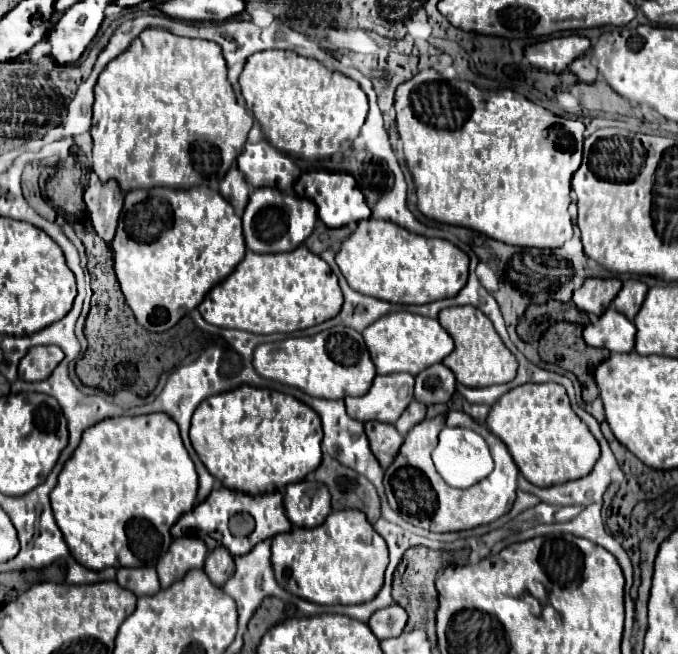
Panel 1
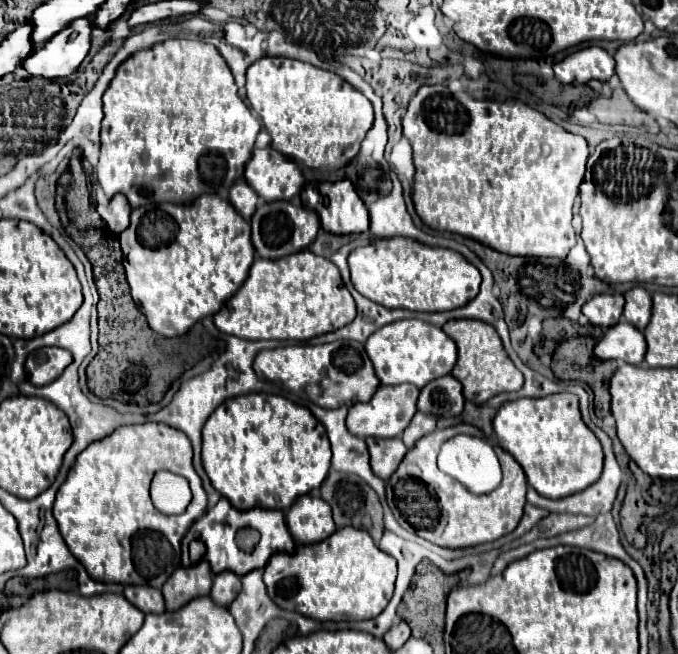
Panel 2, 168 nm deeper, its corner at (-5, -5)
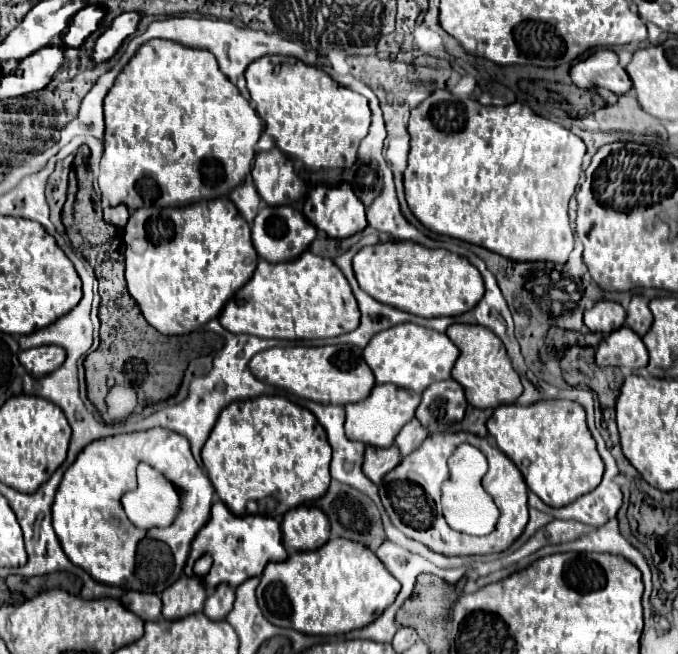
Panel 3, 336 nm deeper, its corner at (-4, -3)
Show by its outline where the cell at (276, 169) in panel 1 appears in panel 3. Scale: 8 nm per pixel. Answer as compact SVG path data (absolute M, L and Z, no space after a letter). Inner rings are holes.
M276 147L256 155L252 177L268 205L294 205L308 193L308 185L296 175L292 161Z

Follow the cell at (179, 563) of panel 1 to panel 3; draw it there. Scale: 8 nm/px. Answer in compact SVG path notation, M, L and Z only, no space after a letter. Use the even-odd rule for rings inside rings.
M180 577L170 589L162 593L164 619L182 619L202 611L206 597L204 583L198 577Z

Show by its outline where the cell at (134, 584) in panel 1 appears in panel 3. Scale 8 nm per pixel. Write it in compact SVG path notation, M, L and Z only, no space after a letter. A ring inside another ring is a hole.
M126 591L120 599L120 603L136 613L142 621L158 621L162 617L162 601L154 593L138 593L138 591Z

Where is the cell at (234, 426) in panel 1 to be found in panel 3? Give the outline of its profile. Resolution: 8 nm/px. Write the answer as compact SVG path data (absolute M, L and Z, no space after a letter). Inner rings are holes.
M262 395L254 401L228 405L220 413L218 425L214 425L214 433L210 433L202 449L202 463L222 503L226 503L234 515L282 519L284 513L292 507L318 499L326 493L330 485L330 455L332 449L328 445L326 431L322 429L322 425L318 425L316 417L308 409L280 395Z

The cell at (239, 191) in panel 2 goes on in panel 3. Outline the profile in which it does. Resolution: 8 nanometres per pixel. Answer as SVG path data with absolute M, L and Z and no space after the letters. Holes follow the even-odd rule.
M250 181L238 185L230 193L230 199L236 205L236 209L242 213L242 217L248 223L252 223L254 217L256 217L256 213L258 213L258 207L260 207L260 197L258 197L258 191L254 189L254 185Z

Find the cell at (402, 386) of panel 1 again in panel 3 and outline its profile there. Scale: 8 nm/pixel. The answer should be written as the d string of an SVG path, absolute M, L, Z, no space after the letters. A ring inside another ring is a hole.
M374 385L372 393L358 403L346 405L346 437L350 441L360 441L364 445L372 445L372 447L390 447L394 445L396 435L400 433L400 429L414 417L414 409L418 407L420 395L410 391L410 389L402 389L396 385Z

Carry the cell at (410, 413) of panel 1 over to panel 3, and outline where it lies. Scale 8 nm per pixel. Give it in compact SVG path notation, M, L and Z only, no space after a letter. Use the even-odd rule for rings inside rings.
M414 419L414 421L410 421L410 425L406 425L406 427L402 429L402 433L398 433L398 437L396 437L396 447L400 449L402 457L406 457L406 455L410 455L414 449L418 449L420 443L422 443L426 437L428 437L426 429L422 429L422 425L418 425L418 421Z

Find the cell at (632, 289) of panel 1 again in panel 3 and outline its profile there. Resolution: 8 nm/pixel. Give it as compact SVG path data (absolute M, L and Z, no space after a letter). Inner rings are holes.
M642 295L632 297L630 305L628 305L628 317L626 317L626 325L636 331L640 337L646 335L646 331L652 325L652 313L648 309L648 299Z

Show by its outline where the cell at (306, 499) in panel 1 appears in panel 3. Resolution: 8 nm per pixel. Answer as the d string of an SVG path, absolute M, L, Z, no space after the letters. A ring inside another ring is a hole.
M300 505L298 509L290 509L282 521L282 543L286 549L296 551L314 551L320 549L330 537L330 523L326 521L326 515L316 505Z

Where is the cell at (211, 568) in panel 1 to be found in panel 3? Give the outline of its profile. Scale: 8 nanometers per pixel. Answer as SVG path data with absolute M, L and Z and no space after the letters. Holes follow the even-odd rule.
M218 585L212 595L208 595L204 605L204 615L212 621L220 621L228 615L234 603L234 589L230 585Z

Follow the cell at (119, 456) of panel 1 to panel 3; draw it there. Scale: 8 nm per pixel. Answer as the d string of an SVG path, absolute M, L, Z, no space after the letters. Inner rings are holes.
M158 427L122 433L86 445L74 465L66 469L52 505L52 525L66 557L82 567L94 581L160 595L182 577L190 545L210 519L212 495L214 485L194 461L190 443L184 435ZM138 461L146 461L162 471L164 477L184 485L186 505L182 507L182 517L174 521L174 527L150 531L130 529L130 525L122 527L122 509L118 509L118 501L122 493L134 489Z

